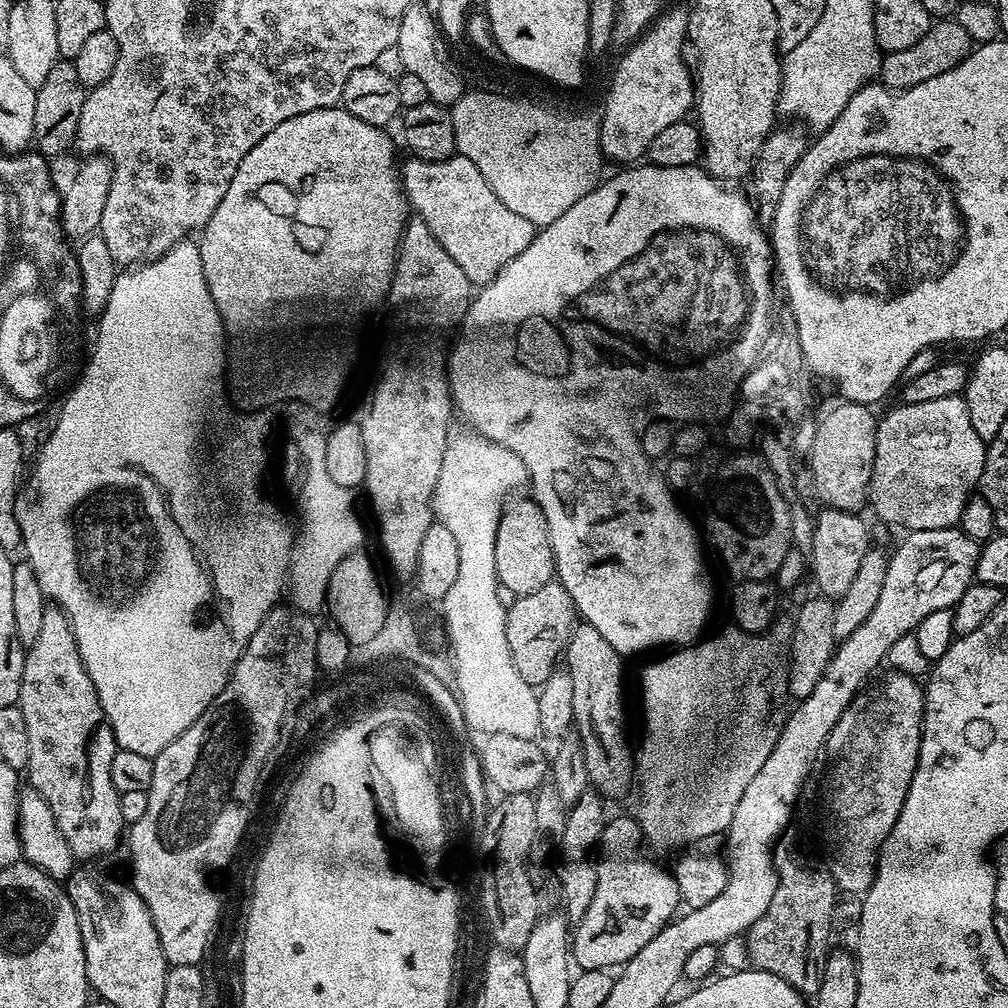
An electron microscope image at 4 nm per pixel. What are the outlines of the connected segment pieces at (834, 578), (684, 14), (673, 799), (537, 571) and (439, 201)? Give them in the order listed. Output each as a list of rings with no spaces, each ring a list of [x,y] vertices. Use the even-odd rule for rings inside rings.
[[[825,507],[815,519],[815,534],[810,555],[812,574],[819,593],[828,599],[838,600],[849,590],[858,574],[862,560],[872,550],[870,530],[859,513],[846,512],[838,508]]]
[[[669,7],[667,10],[660,12],[654,20],[652,20],[650,27],[640,36],[638,40],[631,47],[627,49],[619,57],[620,65],[616,68],[616,73],[612,76],[612,85],[608,88],[608,97],[604,100],[604,106],[602,106],[603,116],[601,118],[601,134],[600,134],[600,146],[603,155],[607,157],[610,161],[612,160],[628,160],[624,162],[636,162],[639,156],[643,157],[648,151],[650,142],[654,142],[655,136],[657,136],[660,131],[666,130],[666,126],[674,126],[674,122],[685,119],[689,115],[688,111],[691,113],[694,108],[694,101],[696,98],[696,90],[694,87],[694,76],[690,71],[689,61],[686,59],[686,41],[688,39],[688,15],[689,9],[684,8],[672,8]]]
[[[777,619],[777,620],[776,620],[776,621],[775,621],[775,623],[773,623],[773,625],[772,625],[772,627],[771,627],[771,628],[769,628],[769,629],[767,629],[767,630],[765,630],[765,631],[763,631],[763,632],[761,632],[761,633],[759,633],[759,634],[753,634],[753,633],[751,633],[751,632],[741,632],[741,631],[739,631],[739,630],[731,630],[731,631],[732,631],[732,632],[720,632],[720,633],[718,633],[718,634],[717,634],[717,636],[712,636],[712,637],[710,637],[710,638],[709,638],[709,640],[704,640],[704,639],[701,639],[701,640],[700,640],[700,641],[699,641],[699,642],[692,642],[692,643],[689,643],[689,644],[688,644],[688,645],[687,645],[687,646],[680,646],[680,647],[677,647],[677,648],[676,648],[676,649],[675,649],[675,650],[668,650],[668,651],[665,651],[665,652],[664,652],[664,653],[663,653],[663,654],[660,654],[660,655],[664,655],[664,654],[665,654],[665,656],[660,656],[660,657],[658,657],[658,658],[657,658],[657,660],[652,660],[652,661],[650,661],[650,662],[649,662],[649,664],[648,664],[648,665],[646,665],[646,666],[645,666],[645,668],[644,668],[644,669],[642,669],[642,670],[641,670],[641,672],[640,672],[640,708],[641,708],[641,710],[642,710],[642,711],[644,711],[644,737],[642,737],[642,738],[641,738],[641,740],[640,740],[640,744],[639,744],[639,740],[638,740],[638,788],[639,788],[639,784],[640,784],[640,805],[638,805],[638,806],[637,806],[637,808],[636,808],[636,812],[635,812],[635,811],[634,811],[634,816],[635,816],[635,819],[637,819],[637,820],[639,820],[639,821],[640,821],[640,831],[641,831],[641,833],[643,833],[643,835],[644,835],[644,836],[645,836],[645,837],[646,837],[646,840],[647,840],[647,843],[648,843],[648,840],[649,840],[649,842],[650,842],[650,843],[652,843],[652,844],[688,844],[688,845],[684,845],[684,846],[696,846],[696,845],[699,845],[699,844],[696,844],[696,843],[698,843],[698,842],[699,842],[699,840],[704,840],[704,839],[706,839],[706,838],[707,838],[707,836],[716,836],[716,835],[718,835],[718,834],[719,834],[719,832],[720,832],[720,835],[721,835],[721,834],[724,834],[724,833],[727,833],[727,830],[728,830],[728,827],[729,827],[729,826],[730,826],[730,822],[731,822],[731,821],[732,821],[732,819],[733,819],[733,818],[734,818],[734,812],[735,812],[735,811],[736,811],[736,810],[738,810],[738,804],[739,804],[739,803],[740,803],[740,802],[742,802],[742,796],[743,796],[743,795],[744,795],[744,794],[746,794],[746,788],[747,788],[747,787],[748,787],[748,786],[750,786],[750,782],[754,782],[754,778],[755,778],[755,777],[756,777],[756,775],[757,775],[757,774],[758,774],[758,770],[762,770],[762,766],[763,766],[763,765],[764,765],[764,763],[765,763],[765,762],[766,762],[766,758],[770,758],[770,754],[771,754],[771,753],[772,753],[772,751],[773,751],[773,750],[774,750],[774,746],[775,746],[775,745],[776,745],[776,743],[777,743],[777,742],[778,742],[778,738],[779,738],[779,737],[780,737],[780,730],[781,730],[781,728],[783,728],[783,726],[784,726],[784,721],[785,721],[785,719],[786,719],[786,707],[785,707],[785,708],[784,708],[784,703],[786,703],[786,702],[787,702],[787,700],[790,700],[790,693],[789,693],[789,690],[788,690],[788,650],[789,650],[789,647],[790,647],[790,641],[791,641],[791,639],[792,639],[792,626],[791,626],[791,623],[789,623],[789,621],[788,621],[788,620],[787,620],[787,619],[786,619],[786,620],[785,620],[785,621],[784,621],[784,620],[780,620],[780,619]]]
[[[509,499],[505,503],[494,542],[496,579],[499,587],[505,593],[512,592],[513,597],[532,594],[534,590],[553,583],[556,575],[556,563],[552,548],[548,545],[548,523],[542,510],[536,505],[535,499],[516,499]]]
[[[459,154],[449,160],[408,158],[402,164],[402,187],[411,211],[430,226],[430,234],[442,242],[473,286],[489,284],[537,234],[538,228],[514,214],[494,194],[478,167]]]

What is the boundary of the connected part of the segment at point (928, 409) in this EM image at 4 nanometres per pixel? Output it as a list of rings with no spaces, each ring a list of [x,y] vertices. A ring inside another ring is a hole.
[[[963,395],[938,398],[935,402],[901,403],[899,407],[879,417],[876,457],[867,503],[886,523],[897,524],[908,532],[957,527],[966,502],[977,491],[982,478],[986,442],[978,438],[970,422],[970,410]]]

